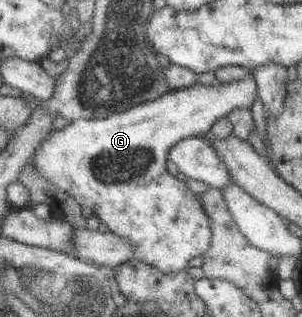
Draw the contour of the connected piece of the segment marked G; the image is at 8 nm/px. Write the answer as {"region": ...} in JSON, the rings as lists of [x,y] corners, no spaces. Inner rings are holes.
{"region":[[[253,73],[249,74],[247,78],[243,78],[241,81],[230,82],[227,84],[219,84],[219,86],[205,86],[194,84],[187,88],[181,88],[172,90],[163,96],[156,98],[155,100],[147,101],[146,103],[135,105],[124,109],[119,113],[109,114],[104,118],[87,118],[76,119],[69,122],[66,126],[58,131],[53,130],[44,140],[40,141],[39,147],[35,148],[33,155],[33,164],[35,164],[35,172],[39,173],[43,179],[50,181],[55,187],[62,189],[67,195],[74,197],[75,201],[81,207],[89,207],[94,211],[94,215],[97,215],[99,221],[107,226],[107,231],[113,235],[118,235],[123,239],[126,239],[126,243],[132,247],[132,257],[137,261],[146,263],[153,266],[155,269],[163,273],[175,273],[187,268],[189,259],[193,257],[201,257],[210,246],[210,239],[212,236],[210,230],[210,221],[207,214],[203,211],[199,198],[191,193],[191,190],[186,186],[183,181],[177,179],[173,175],[169,175],[166,170],[166,161],[168,160],[169,149],[172,145],[179,140],[185,139],[189,136],[199,136],[207,133],[213,122],[220,117],[227,117],[228,113],[234,109],[249,108],[254,102],[257,96],[257,85],[253,80]]]}

